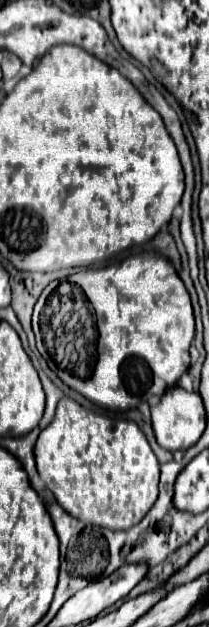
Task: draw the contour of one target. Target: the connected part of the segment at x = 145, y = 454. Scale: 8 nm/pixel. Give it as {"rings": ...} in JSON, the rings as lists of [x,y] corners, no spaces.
{"rings":[[[69,397],[59,401],[55,419],[41,431],[35,461],[57,503],[89,525],[129,529],[147,515],[159,495],[159,461],[137,423],[89,411]]]}

